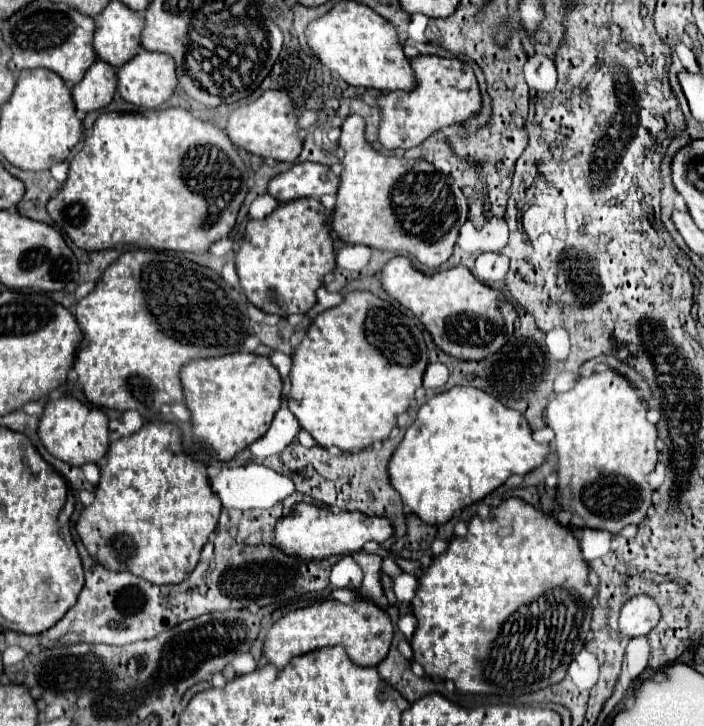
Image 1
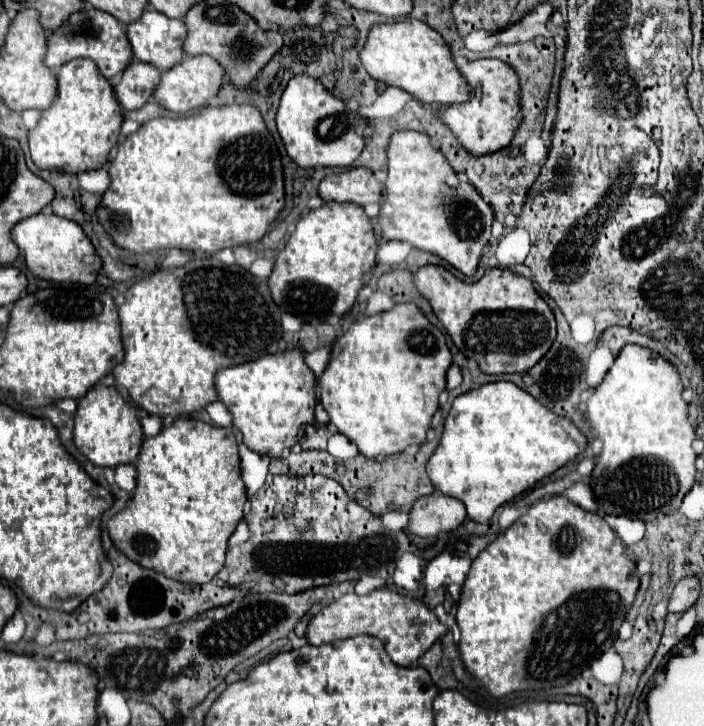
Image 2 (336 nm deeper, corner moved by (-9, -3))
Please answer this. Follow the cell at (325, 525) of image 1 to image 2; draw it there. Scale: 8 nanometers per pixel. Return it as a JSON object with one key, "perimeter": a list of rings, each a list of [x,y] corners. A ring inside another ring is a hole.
{"perimeter":[[[440,492],[414,502],[408,520],[408,532],[420,538],[434,538],[440,532],[452,532],[464,522],[464,504],[446,498]]]}

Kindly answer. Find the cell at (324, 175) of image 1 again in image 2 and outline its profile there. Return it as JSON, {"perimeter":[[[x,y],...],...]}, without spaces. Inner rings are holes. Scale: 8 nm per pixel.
{"perimeter":[[[364,166],[348,168],[338,174],[328,174],[318,184],[318,196],[324,202],[342,200],[364,206],[370,202],[380,202],[380,194],[382,194],[382,182],[378,182],[374,174]]]}

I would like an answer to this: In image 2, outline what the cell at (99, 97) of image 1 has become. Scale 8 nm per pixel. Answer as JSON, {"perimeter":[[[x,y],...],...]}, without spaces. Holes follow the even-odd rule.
{"perimeter":[[[132,62],[116,80],[114,96],[124,110],[138,110],[152,96],[158,80],[160,72],[154,66],[148,66],[144,62]]]}

